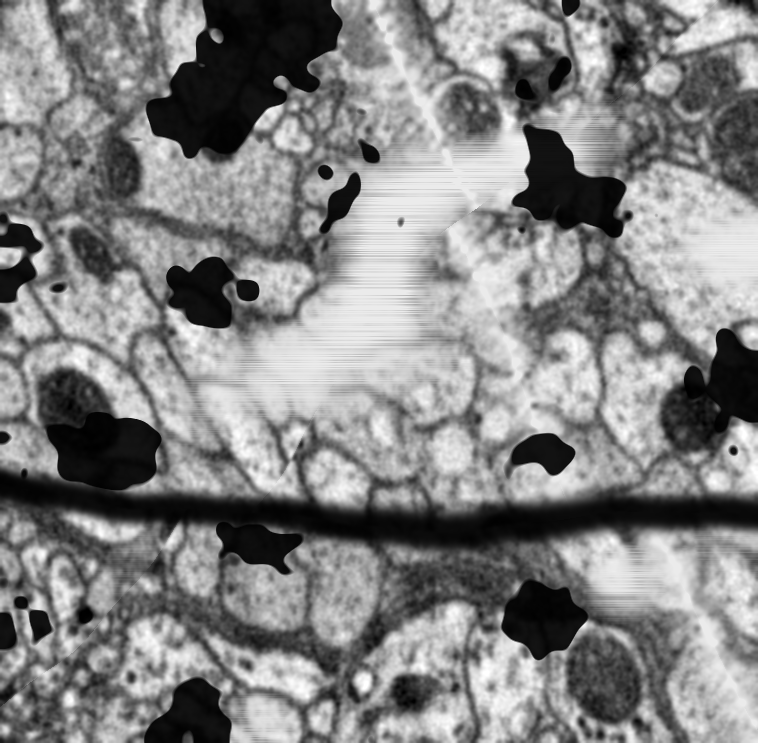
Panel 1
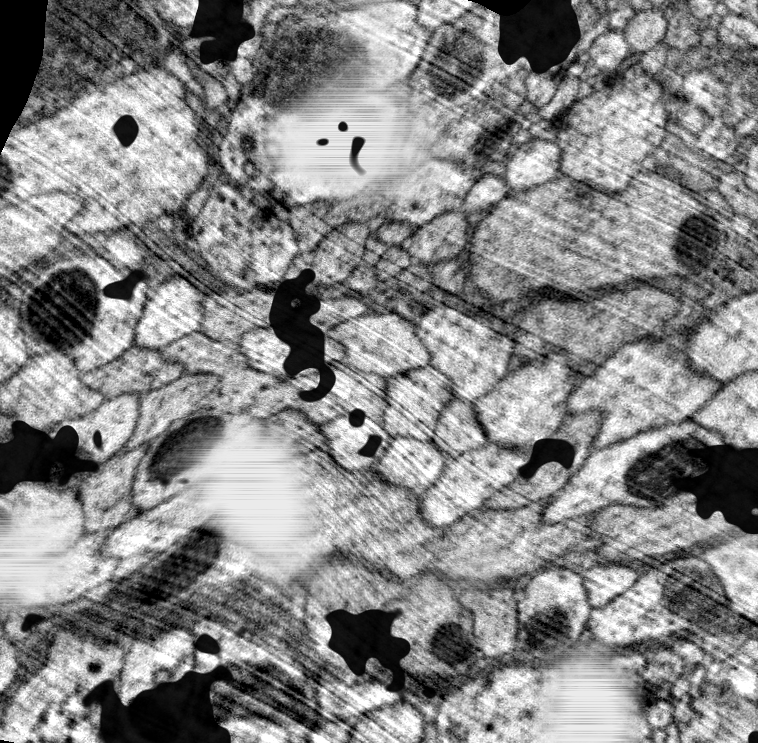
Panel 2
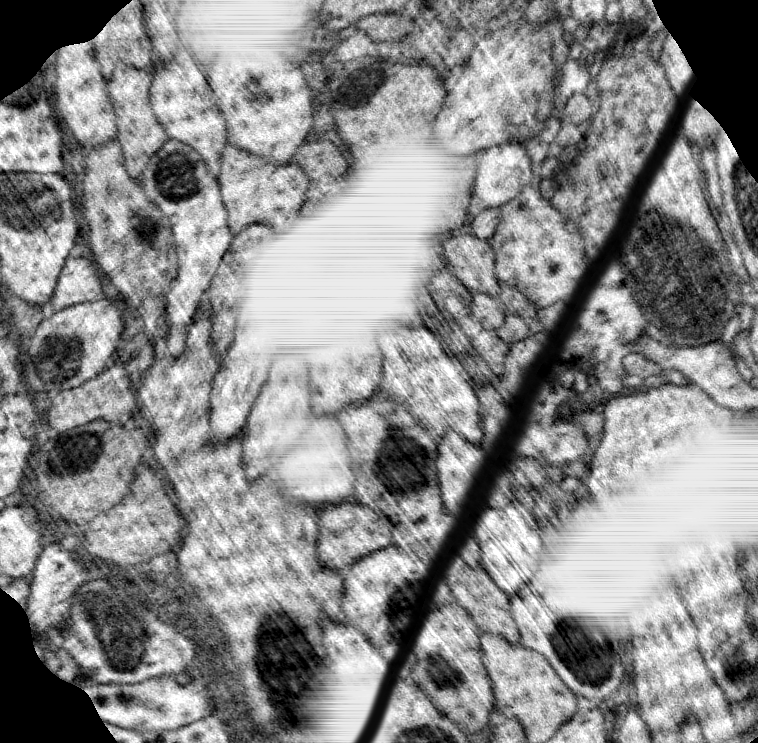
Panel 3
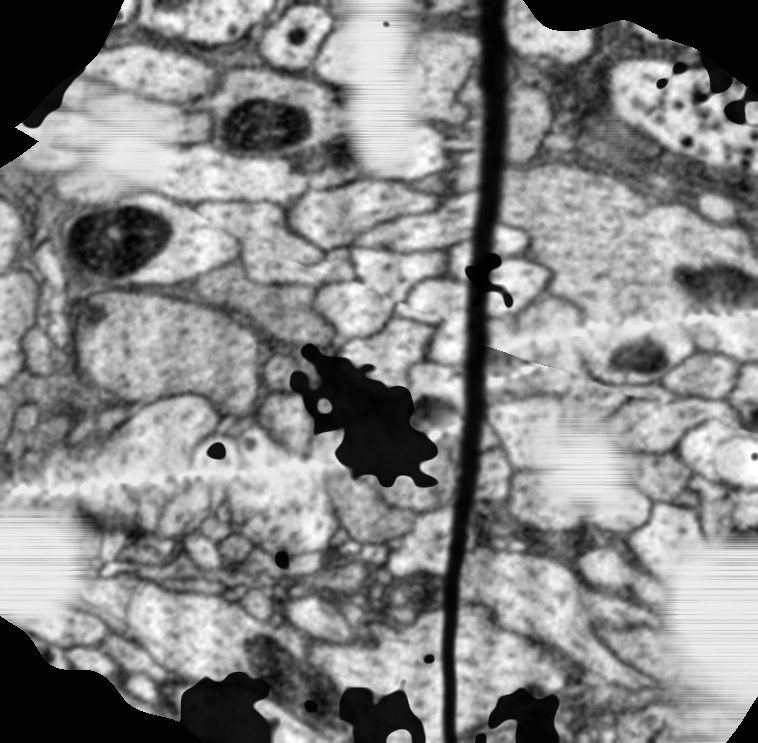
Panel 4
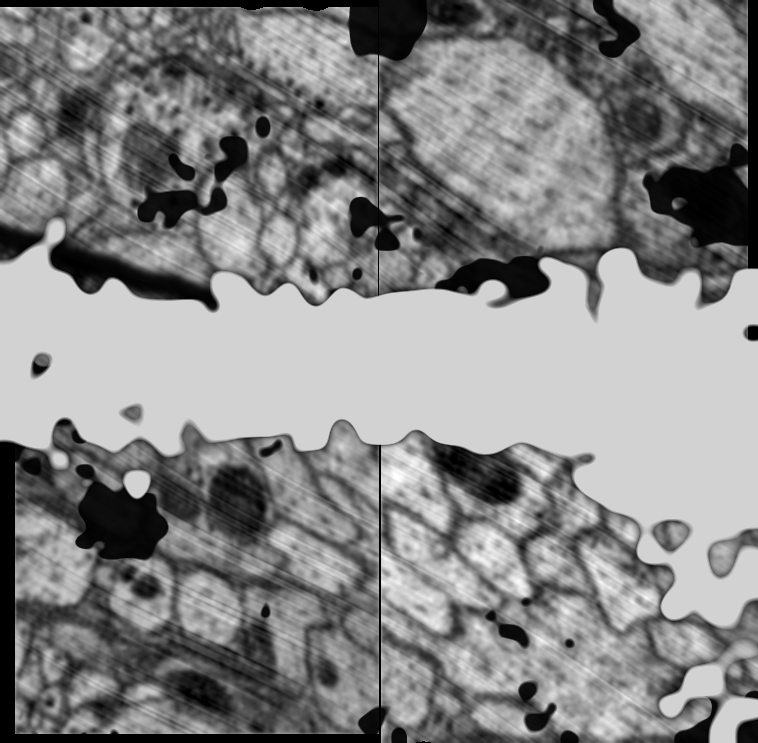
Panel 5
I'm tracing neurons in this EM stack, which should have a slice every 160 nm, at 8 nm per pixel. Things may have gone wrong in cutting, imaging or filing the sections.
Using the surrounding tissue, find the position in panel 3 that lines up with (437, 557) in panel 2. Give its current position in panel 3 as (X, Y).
(184, 401)

